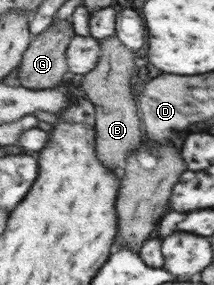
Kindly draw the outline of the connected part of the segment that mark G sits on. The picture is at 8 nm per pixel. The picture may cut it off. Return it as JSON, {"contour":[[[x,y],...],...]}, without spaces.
{"contour":[[[67,20],[54,22],[38,35],[32,37],[26,50],[23,50],[21,62],[18,65],[17,79],[22,88],[34,91],[52,89],[68,77],[65,61],[65,50],[70,40],[75,36],[73,27]]]}

